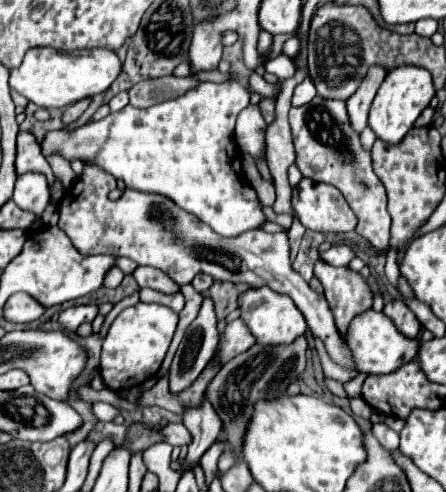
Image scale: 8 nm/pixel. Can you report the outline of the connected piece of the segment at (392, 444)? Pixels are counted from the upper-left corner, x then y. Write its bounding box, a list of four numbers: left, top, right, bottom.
[372,423,398,451]

